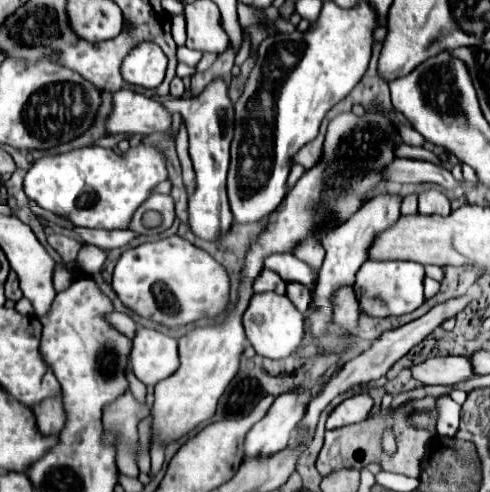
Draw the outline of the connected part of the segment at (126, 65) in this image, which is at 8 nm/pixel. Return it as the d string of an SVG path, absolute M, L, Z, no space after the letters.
M145 42L139 44L123 62L121 74L127 82L143 86L143 88L157 88L165 78L167 56L157 44Z

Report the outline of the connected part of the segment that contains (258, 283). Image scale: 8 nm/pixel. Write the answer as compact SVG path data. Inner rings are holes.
M261 268L257 280L255 280L255 292L263 294L263 292L275 292L275 294L285 294L287 284L285 280L281 280L281 276L277 276L273 270L269 268Z

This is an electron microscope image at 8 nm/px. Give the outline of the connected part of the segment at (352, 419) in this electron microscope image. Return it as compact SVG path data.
M355 394L347 400L343 400L327 418L327 430L335 430L347 424L355 424L361 422L369 416L373 408L373 398L369 394Z

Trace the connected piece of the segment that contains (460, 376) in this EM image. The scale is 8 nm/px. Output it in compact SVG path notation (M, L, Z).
M433 356L423 360L413 370L413 378L421 384L443 384L455 386L471 376L469 360L463 356Z

